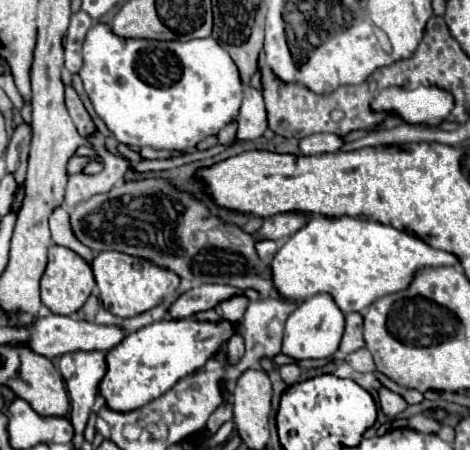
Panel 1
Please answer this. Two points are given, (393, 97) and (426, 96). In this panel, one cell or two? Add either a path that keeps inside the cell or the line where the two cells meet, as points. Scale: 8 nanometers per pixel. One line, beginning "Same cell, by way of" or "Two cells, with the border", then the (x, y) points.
Same cell, by way of (409, 102)

